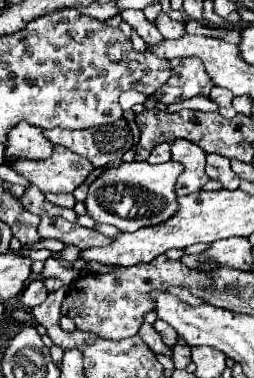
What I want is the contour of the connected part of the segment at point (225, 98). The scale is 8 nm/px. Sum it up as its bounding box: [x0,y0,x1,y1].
[209,86,233,107]

